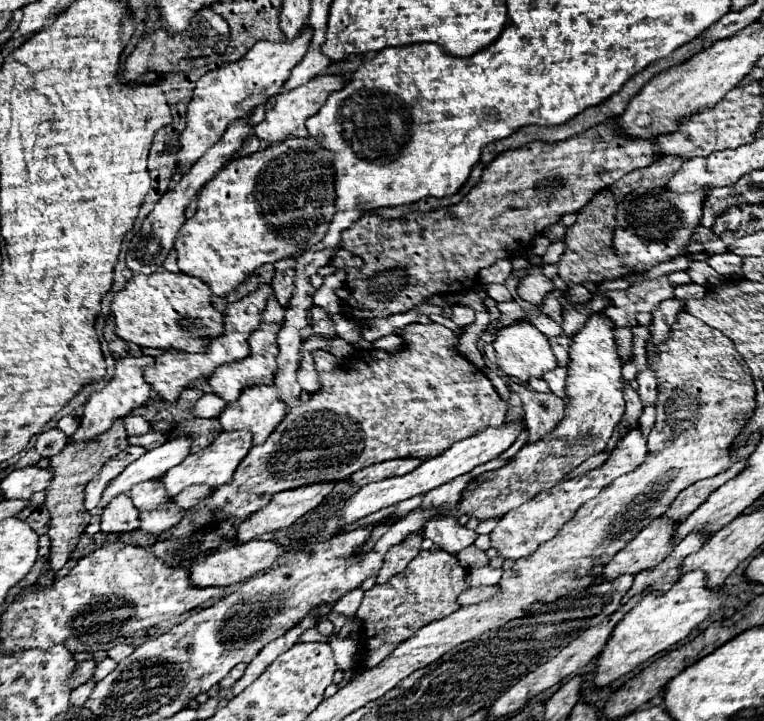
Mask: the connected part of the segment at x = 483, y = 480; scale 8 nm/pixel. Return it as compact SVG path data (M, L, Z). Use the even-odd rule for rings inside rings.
M592 314L584 328L572 336L570 366L566 378L566 410L558 426L542 440L526 444L516 456L498 470L484 472L464 492L456 508L456 518L470 516L476 520L502 518L506 512L534 498L538 492L558 485L566 474L590 456L604 452L616 424L622 420L626 402L622 398L622 362L614 342L614 322L604 314ZM553 474L553 480L538 480Z

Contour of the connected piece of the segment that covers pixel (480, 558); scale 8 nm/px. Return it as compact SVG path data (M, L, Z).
M468 546L466 550L462 550L462 554L458 554L458 562L460 566L464 566L466 570L472 570L472 568L481 568L488 565L488 556L478 550L476 546Z

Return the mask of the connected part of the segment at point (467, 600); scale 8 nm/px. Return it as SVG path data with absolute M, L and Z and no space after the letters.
M478 586L478 588L468 588L458 596L458 604L460 606L470 606L470 604L478 604L482 600L486 600L488 596L494 596L498 592L498 586Z

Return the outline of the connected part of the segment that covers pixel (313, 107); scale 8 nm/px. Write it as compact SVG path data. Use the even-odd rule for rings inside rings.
M318 76L312 78L310 82L294 88L294 90L282 90L272 102L270 108L266 108L266 118L262 124L256 126L256 136L268 144L280 144L286 138L306 138L308 130L306 130L306 120L310 116L314 116L326 102L326 98L340 90L344 86L340 76Z

